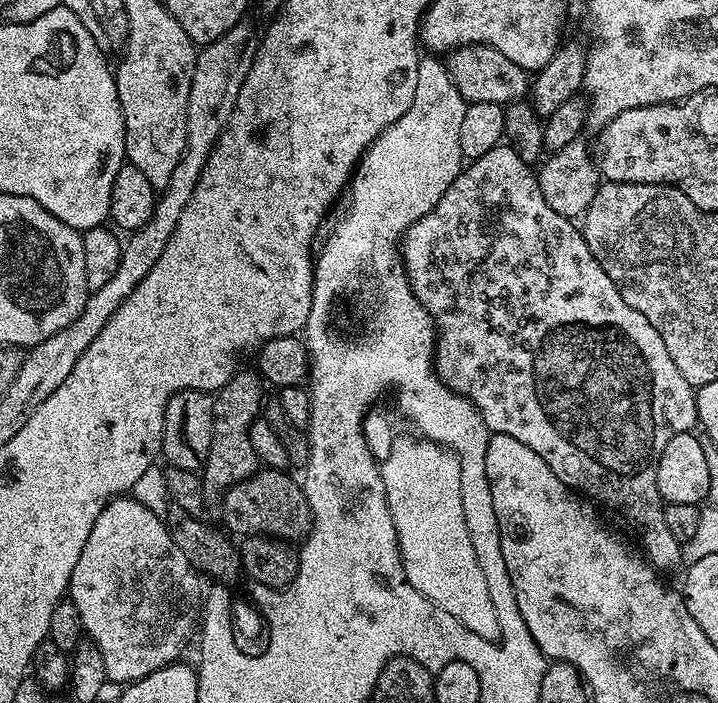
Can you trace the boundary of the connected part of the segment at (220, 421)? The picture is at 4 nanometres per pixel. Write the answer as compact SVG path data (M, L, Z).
M247 370L237 372L230 382L226 382L224 388L215 393L212 401L214 418L210 454L202 469L204 491L209 497L216 495L219 497L233 484L241 484L244 480L249 480L258 471L254 446L250 444L250 426L261 415L260 407L264 404L266 384L255 371L252 372Z

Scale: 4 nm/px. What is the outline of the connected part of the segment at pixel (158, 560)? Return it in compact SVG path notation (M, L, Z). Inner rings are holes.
M125 494L111 500L106 506L106 510L102 510L102 514L98 514L98 522L94 522L94 530L90 530L90 538L86 538L86 546L82 546L82 554L78 557L78 566L74 566L74 574L70 574L66 596L74 606L78 606L78 614L87 639L96 644L98 650L102 650L102 662L106 662L106 674L113 685L115 683L120 684L119 686L130 685L135 680L141 680L150 674L154 674L154 670L167 668L179 661L176 659L179 658L180 651L187 646L188 639L191 636L193 639L194 629L198 624L198 613L202 608L202 587L200 588L199 579L201 577L197 570L192 567L185 554L175 544L167 523L159 513L152 512L137 500L133 500L131 495Z

